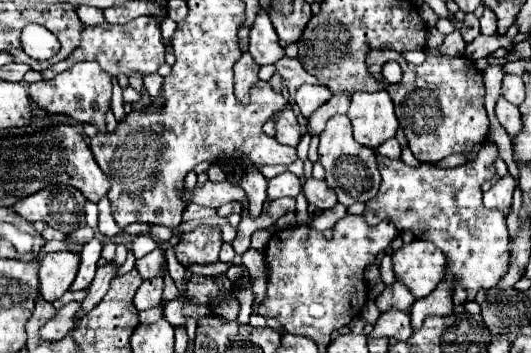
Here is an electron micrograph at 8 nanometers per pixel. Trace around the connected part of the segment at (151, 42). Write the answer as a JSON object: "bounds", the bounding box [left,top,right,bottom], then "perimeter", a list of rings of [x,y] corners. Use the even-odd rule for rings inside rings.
{"bounds":[44,16,164,78],"perimeter":[[[138,16],[130,20],[128,24],[98,24],[98,26],[86,26],[80,34],[80,46],[62,62],[52,64],[48,70],[44,70],[44,78],[54,78],[58,72],[68,70],[76,62],[82,60],[96,60],[104,72],[118,76],[118,74],[150,74],[156,72],[158,66],[164,62],[164,44],[162,44],[162,30],[160,22],[154,16]]]}

